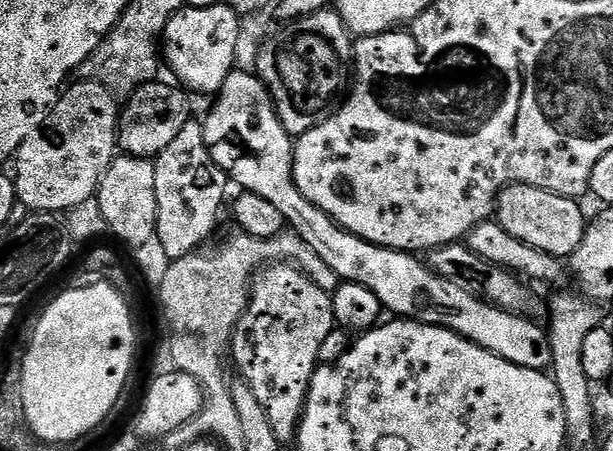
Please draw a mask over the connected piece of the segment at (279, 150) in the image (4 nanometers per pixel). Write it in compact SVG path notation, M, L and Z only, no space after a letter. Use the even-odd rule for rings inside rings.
M235 68L224 80L224 84L213 102L214 107L211 108L210 115L204 118L202 128L206 147L212 160L216 160L218 167L226 173L227 179L233 185L235 182L236 185L242 186L238 188L245 193L264 196L264 200L268 200L268 204L273 204L279 210L283 223L289 227L293 234L300 236L300 240L304 240L304 244L313 248L324 259L324 264L328 264L328 268L332 268L332 272L336 272L336 276L342 282L364 284L364 288L368 288L368 292L373 292L376 295L376 300L380 300L383 311L390 313L391 310L394 313L391 315L397 316L399 319L448 328L452 332L472 340L480 348L484 348L520 368L532 368L543 372L551 369L552 344L545 325L539 324L533 318L526 318L522 314L501 310L499 306L493 306L492 303L477 298L472 292L466 292L464 288L460 288L460 284L452 284L452 280L431 270L423 259L422 262L418 259L421 257L415 256L413 253L405 250L389 250L348 232L340 224L336 224L332 220L332 216L328 216L320 208L316 208L316 204L309 202L298 191L294 183L292 135L287 132L284 124L278 119L278 109L274 107L274 98L270 95L270 89L262 83L262 79L258 77L257 73L250 71L249 74L242 68Z

